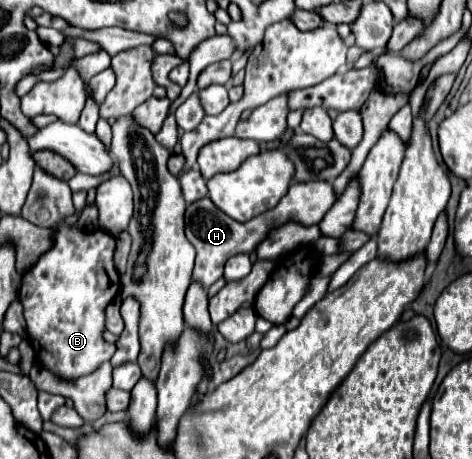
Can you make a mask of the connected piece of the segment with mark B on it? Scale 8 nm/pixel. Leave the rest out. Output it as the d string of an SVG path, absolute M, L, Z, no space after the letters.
M68 225L60 227L54 235L54 245L40 257L40 261L22 277L20 303L24 305L24 319L28 323L28 337L36 351L36 359L42 367L54 371L64 379L74 379L92 373L100 363L108 361L114 355L114 345L102 339L104 331L104 309L120 291L120 277L114 267L114 237L96 229L96 231L78 231Z

